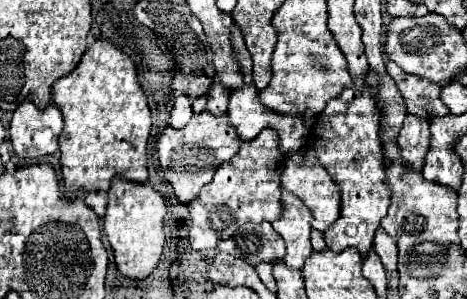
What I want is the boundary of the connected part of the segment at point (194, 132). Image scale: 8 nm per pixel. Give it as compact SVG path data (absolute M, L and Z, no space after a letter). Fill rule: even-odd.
M205 109L201 113L195 113L189 125L183 129L167 127L159 139L157 153L165 179L173 185L179 203L193 201L199 195L199 189L211 181L217 167L231 161L231 157L239 151L239 145L241 139L237 135L237 129L231 125L227 113L215 115Z

